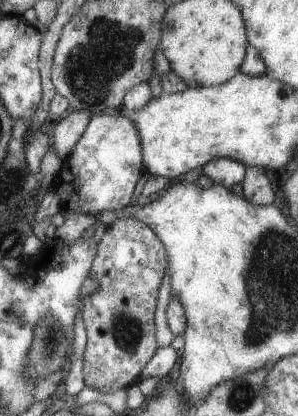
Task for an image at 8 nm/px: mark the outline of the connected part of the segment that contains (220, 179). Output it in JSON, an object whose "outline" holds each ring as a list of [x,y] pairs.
{"outline":[[[213,158],[203,164],[200,169],[202,180],[221,184],[229,189],[233,184],[242,182],[244,175],[245,166],[230,158]]]}

